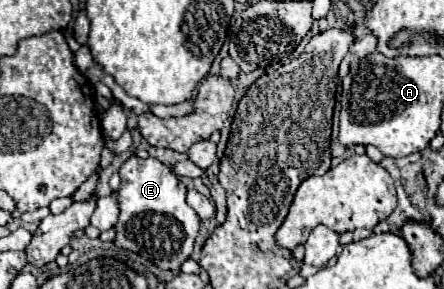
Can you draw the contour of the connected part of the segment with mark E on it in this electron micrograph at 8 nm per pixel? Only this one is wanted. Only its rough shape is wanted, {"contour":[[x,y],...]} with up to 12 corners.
{"contour":[[156,158],[120,168],[116,244],[178,272],[200,218]]}

